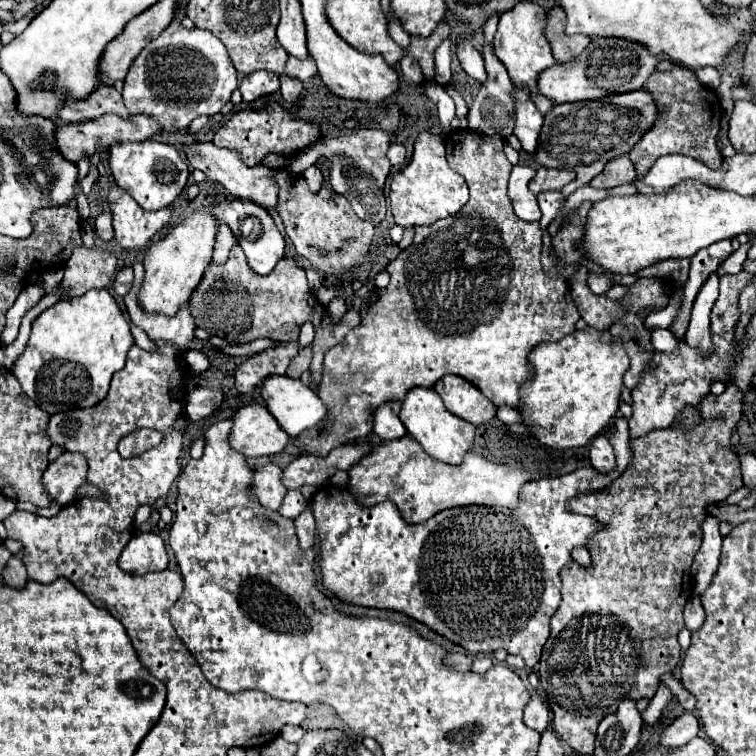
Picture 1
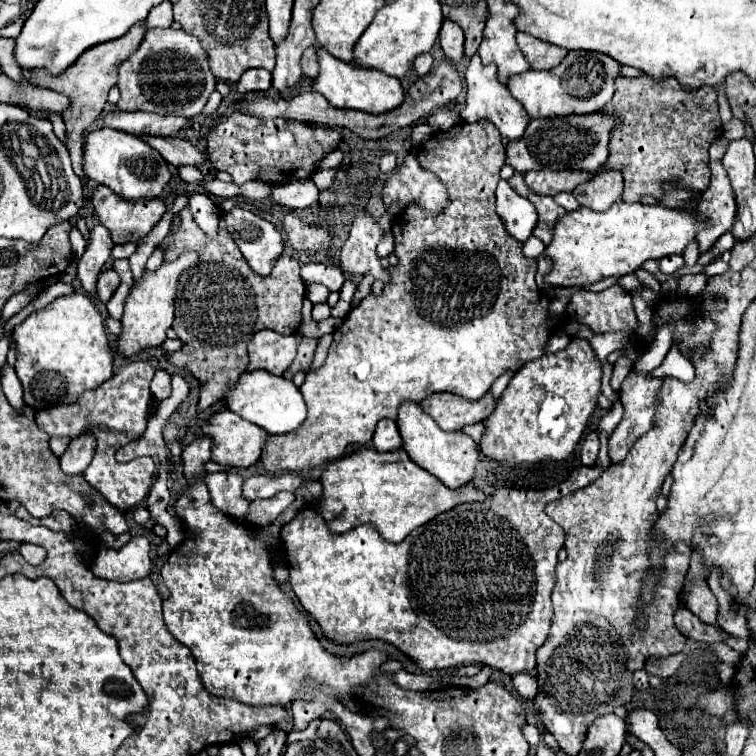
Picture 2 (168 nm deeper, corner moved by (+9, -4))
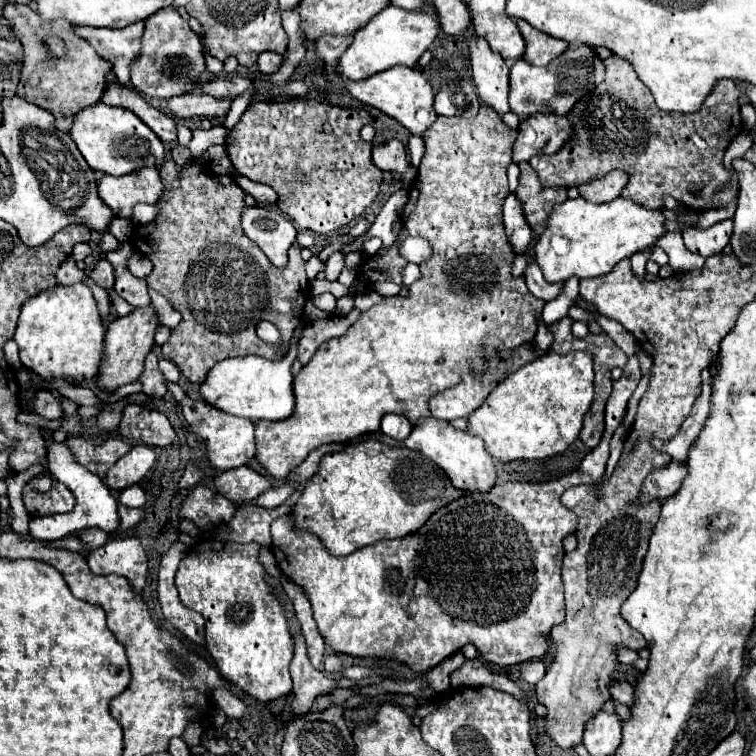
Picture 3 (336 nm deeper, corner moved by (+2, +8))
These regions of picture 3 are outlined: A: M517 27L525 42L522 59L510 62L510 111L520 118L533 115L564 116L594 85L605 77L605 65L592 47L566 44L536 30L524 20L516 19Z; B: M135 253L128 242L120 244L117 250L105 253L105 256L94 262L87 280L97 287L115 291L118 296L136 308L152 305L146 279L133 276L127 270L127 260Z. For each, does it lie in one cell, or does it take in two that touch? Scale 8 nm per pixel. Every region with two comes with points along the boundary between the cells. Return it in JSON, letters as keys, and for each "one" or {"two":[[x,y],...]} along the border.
{"A":{"two":[[570,46],[544,65],[532,65],[525,59],[521,59]]},"B":{"two":[[105,257],[113,270],[114,282],[112,289]]}}

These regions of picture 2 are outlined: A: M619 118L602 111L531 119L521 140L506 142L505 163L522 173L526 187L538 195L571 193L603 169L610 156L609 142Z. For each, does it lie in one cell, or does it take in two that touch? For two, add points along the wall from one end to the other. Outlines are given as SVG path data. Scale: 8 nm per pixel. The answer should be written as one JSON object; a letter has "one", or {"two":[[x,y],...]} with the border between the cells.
{"A":{"two":[[522,174],[525,171],[548,168],[553,170],[580,170],[592,175]]}}

